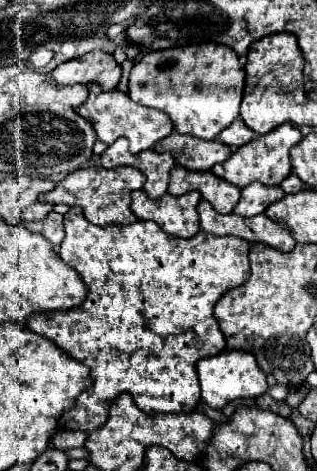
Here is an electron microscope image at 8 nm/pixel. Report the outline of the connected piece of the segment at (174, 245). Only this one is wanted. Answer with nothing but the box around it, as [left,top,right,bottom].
[28,207,250,431]

